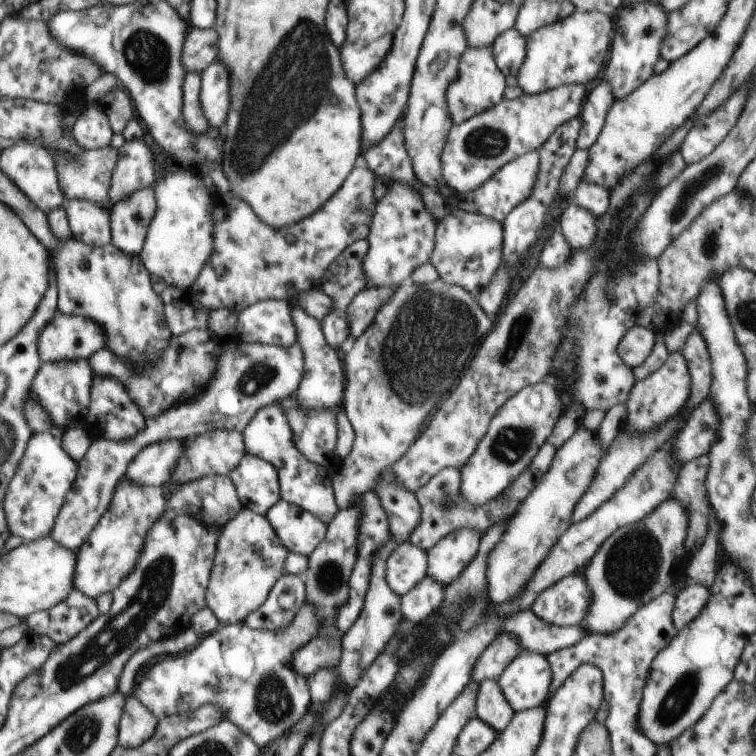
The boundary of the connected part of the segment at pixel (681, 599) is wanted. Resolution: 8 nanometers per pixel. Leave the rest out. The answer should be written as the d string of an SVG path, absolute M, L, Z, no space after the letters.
M700 583L687 585L676 597L672 612L672 618L677 630L679 631L684 626L688 626L700 614L709 599L710 591L708 587Z

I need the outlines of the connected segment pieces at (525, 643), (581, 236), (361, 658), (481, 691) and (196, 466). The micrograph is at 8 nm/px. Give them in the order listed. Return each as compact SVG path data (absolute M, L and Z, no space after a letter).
M531 608L502 620L498 634L504 633L516 638L523 651L535 652L545 657L578 644L587 634L580 625L561 627L537 618Z
M569 200L569 205L562 212L558 222L560 222L562 234L572 252L588 250L594 244L596 232L598 232L598 222L588 210L576 206Z
M390 536L386 544L372 556L372 568L370 574L370 584L365 596L364 606L360 616L346 633L340 634L342 642L342 658L336 671L338 672L338 681L342 682L344 688L352 688L358 679L365 673L365 670L376 660L376 657L386 648L389 640L396 634L401 615L401 596L396 594L388 582L386 582L386 560L390 554L398 548L400 542Z
M483 680L479 684L476 716L482 722L487 722L488 726L492 726L497 734L500 734L508 726L515 712L504 698L497 681Z
M210 430L208 434L202 434L202 436L185 438L184 454L171 475L171 482L163 487L163 491L167 495L178 484L188 484L205 476L228 475L238 466L245 453L243 436L236 430Z

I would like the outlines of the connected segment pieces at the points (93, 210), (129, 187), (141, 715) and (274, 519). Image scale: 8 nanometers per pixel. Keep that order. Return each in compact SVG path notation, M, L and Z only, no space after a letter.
M84 199L66 200L64 206L73 238L89 247L111 244L111 208Z
M142 140L126 141L119 150L120 160L110 188L112 206L136 190L150 188L156 182L154 154Z
M134 695L126 696L126 711L119 725L119 744L127 748L142 746L156 730L158 719Z
M278 501L265 517L289 553L310 556L326 536L327 526L320 518L290 502Z

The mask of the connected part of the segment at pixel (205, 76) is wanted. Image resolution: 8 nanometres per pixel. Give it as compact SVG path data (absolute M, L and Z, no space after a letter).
M215 60L202 72L199 92L202 112L209 126L223 130L230 110L230 77L222 62Z

